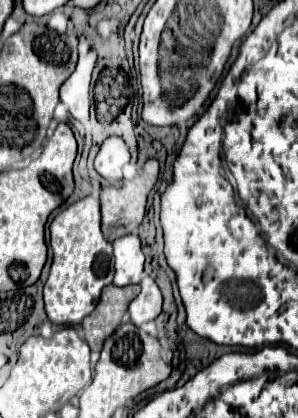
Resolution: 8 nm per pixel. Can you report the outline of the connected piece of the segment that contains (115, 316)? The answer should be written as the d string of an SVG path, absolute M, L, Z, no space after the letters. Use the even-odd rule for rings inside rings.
M108 285L104 289L96 309L82 321L84 339L90 345L92 353L100 353L104 339L112 335L114 329L120 325L122 315L126 313L128 303L136 297L136 293L140 293L138 285L126 285L126 287Z

